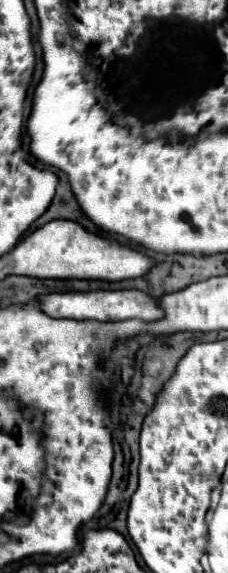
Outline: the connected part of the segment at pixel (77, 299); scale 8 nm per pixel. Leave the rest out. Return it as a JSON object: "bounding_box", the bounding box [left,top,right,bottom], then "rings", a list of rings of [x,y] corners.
{"bounding_box":[41,291,163,321],"rings":[[[91,291],[91,293],[51,293],[41,295],[41,309],[49,317],[67,317],[67,319],[95,319],[95,321],[123,321],[123,319],[143,319],[157,321],[163,317],[157,307],[157,299],[141,291]]]}

